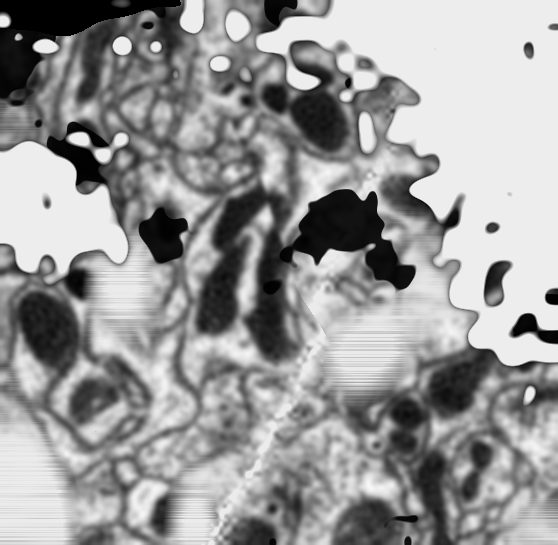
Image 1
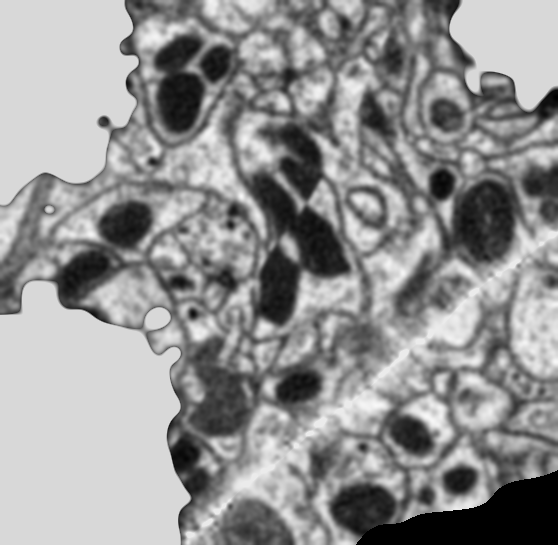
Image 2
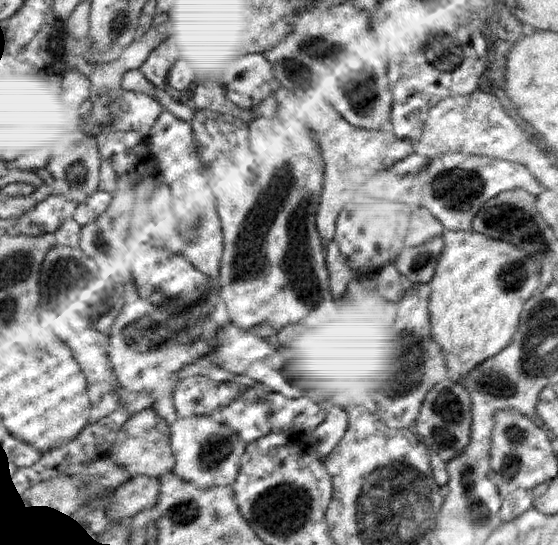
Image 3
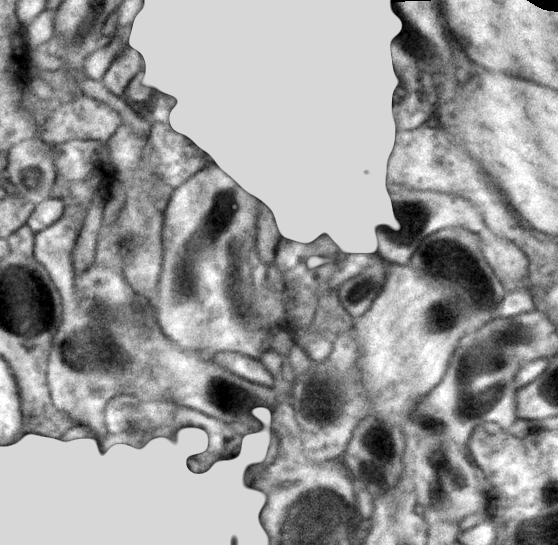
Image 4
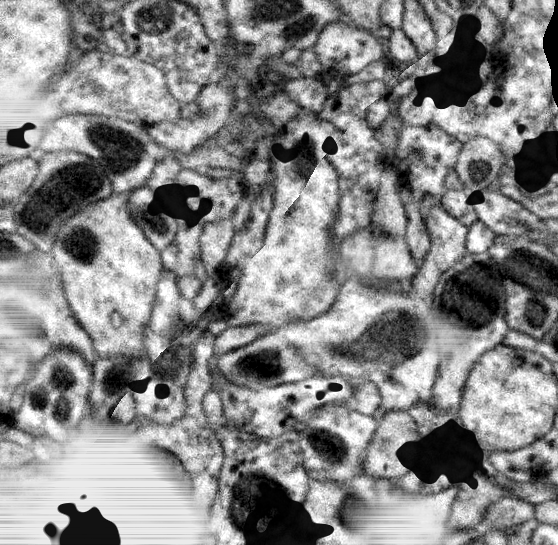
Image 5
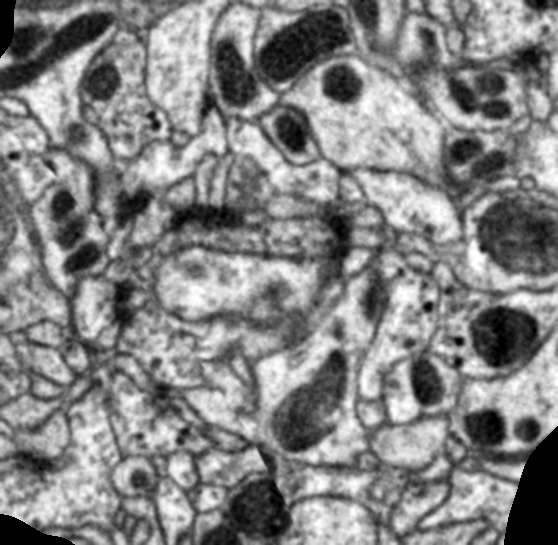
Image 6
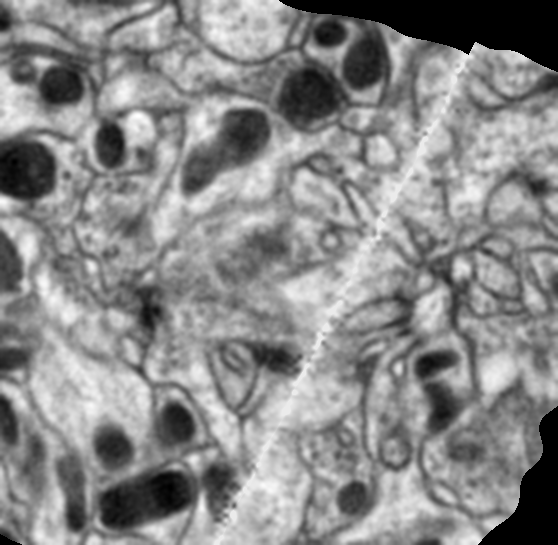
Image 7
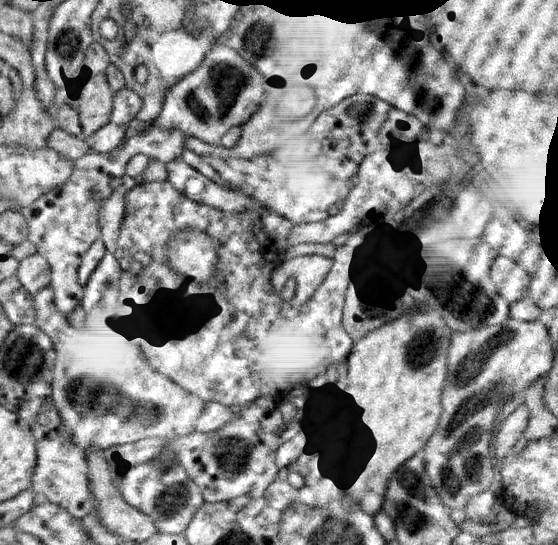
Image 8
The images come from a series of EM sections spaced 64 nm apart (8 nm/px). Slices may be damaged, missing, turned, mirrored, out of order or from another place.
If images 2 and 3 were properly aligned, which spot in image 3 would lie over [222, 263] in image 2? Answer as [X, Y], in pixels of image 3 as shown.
[375, 255]

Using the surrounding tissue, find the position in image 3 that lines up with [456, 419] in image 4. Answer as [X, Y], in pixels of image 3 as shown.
[524, 383]

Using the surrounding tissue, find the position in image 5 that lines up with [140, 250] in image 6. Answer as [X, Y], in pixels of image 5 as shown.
[306, 107]

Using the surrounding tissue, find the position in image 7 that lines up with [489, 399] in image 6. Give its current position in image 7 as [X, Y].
[51, 112]

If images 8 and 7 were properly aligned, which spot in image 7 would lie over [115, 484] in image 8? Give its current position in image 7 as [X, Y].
[156, 106]

